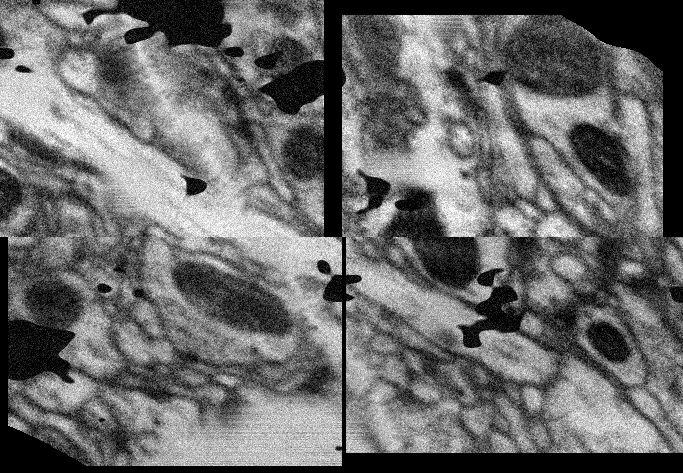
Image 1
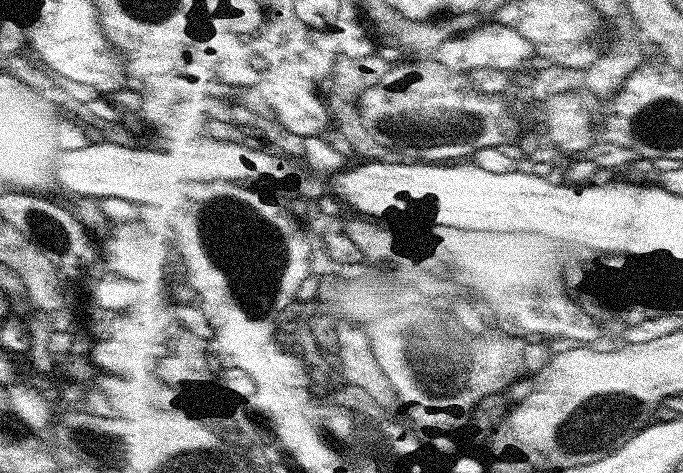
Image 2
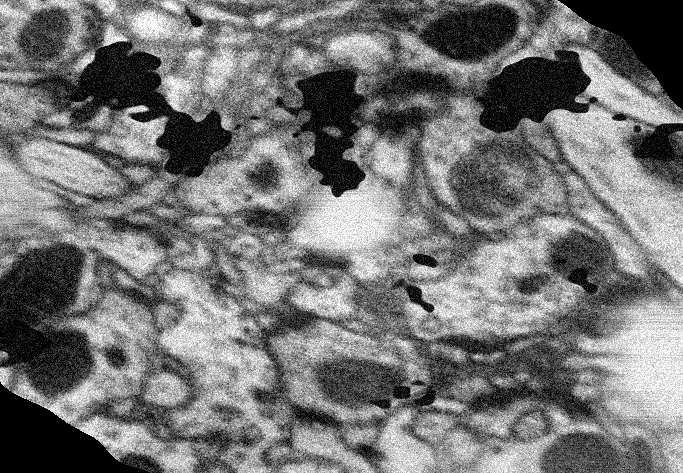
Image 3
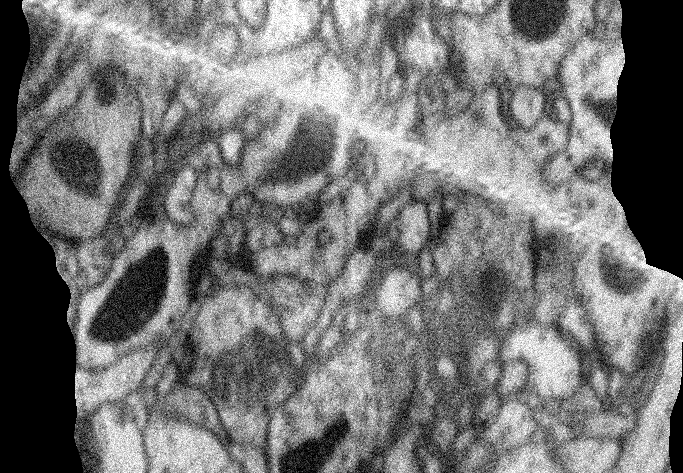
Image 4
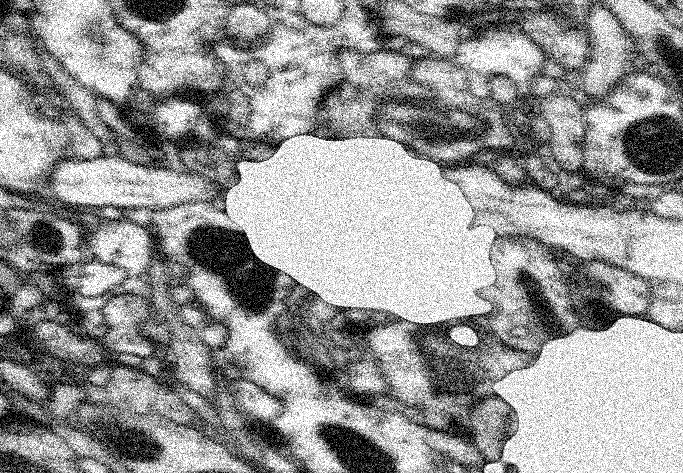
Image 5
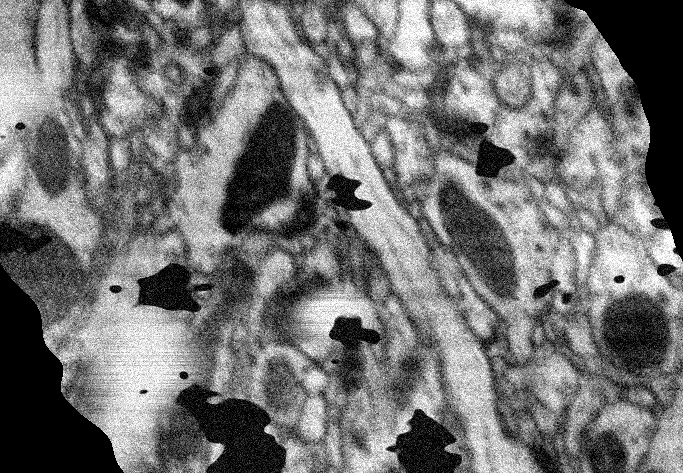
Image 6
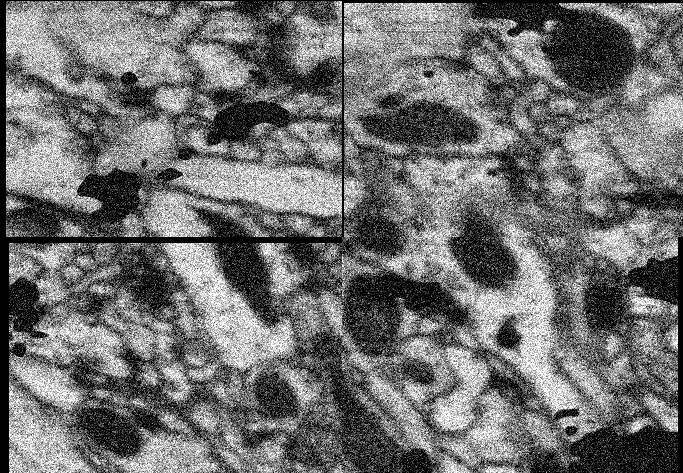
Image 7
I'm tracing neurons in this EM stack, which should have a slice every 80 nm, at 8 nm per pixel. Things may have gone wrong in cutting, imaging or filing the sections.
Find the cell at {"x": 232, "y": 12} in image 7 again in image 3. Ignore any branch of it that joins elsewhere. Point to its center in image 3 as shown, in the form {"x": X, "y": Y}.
{"x": 165, "y": 390}

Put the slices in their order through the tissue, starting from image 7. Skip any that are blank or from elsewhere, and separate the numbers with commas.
7, 6, 1, 2, 5, 4, 3

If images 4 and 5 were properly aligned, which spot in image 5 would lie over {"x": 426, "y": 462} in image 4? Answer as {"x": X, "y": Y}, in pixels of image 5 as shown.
{"x": 569, "y": 199}

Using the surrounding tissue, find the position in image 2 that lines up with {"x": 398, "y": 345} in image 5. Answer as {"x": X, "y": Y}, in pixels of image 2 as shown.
{"x": 391, "y": 341}

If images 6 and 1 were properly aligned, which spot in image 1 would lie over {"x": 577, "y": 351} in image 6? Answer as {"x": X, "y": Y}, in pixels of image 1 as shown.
{"x": 94, "y": 257}

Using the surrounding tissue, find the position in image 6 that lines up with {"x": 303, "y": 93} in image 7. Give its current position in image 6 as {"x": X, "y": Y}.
{"x": 434, "y": 118}

